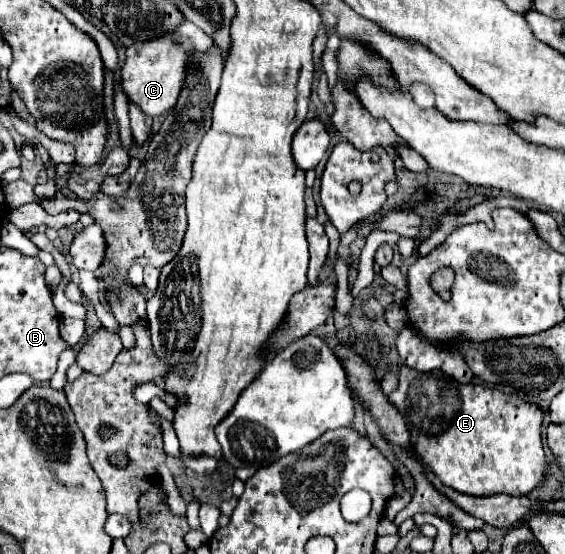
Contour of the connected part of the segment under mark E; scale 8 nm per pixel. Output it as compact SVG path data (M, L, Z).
M401 366L399 386L389 396L389 400L407 420L417 454L427 466L431 466L431 470L445 486L471 496L523 496L541 482L545 454L541 444L543 412L539 406L527 404L523 400L511 400L511 394L487 388L483 384L459 384L441 370L417 372L407 366Z

